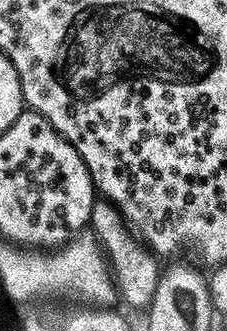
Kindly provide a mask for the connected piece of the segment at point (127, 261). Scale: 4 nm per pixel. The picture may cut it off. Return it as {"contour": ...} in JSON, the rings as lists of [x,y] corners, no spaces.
{"contour":[[[105,198],[96,199],[91,207],[90,233],[99,241],[100,249],[108,260],[112,281],[116,286],[116,293],[127,305],[133,308],[146,309],[156,292],[160,278],[161,268],[157,266],[158,259],[147,249],[120,215],[118,209],[111,201]]]}

